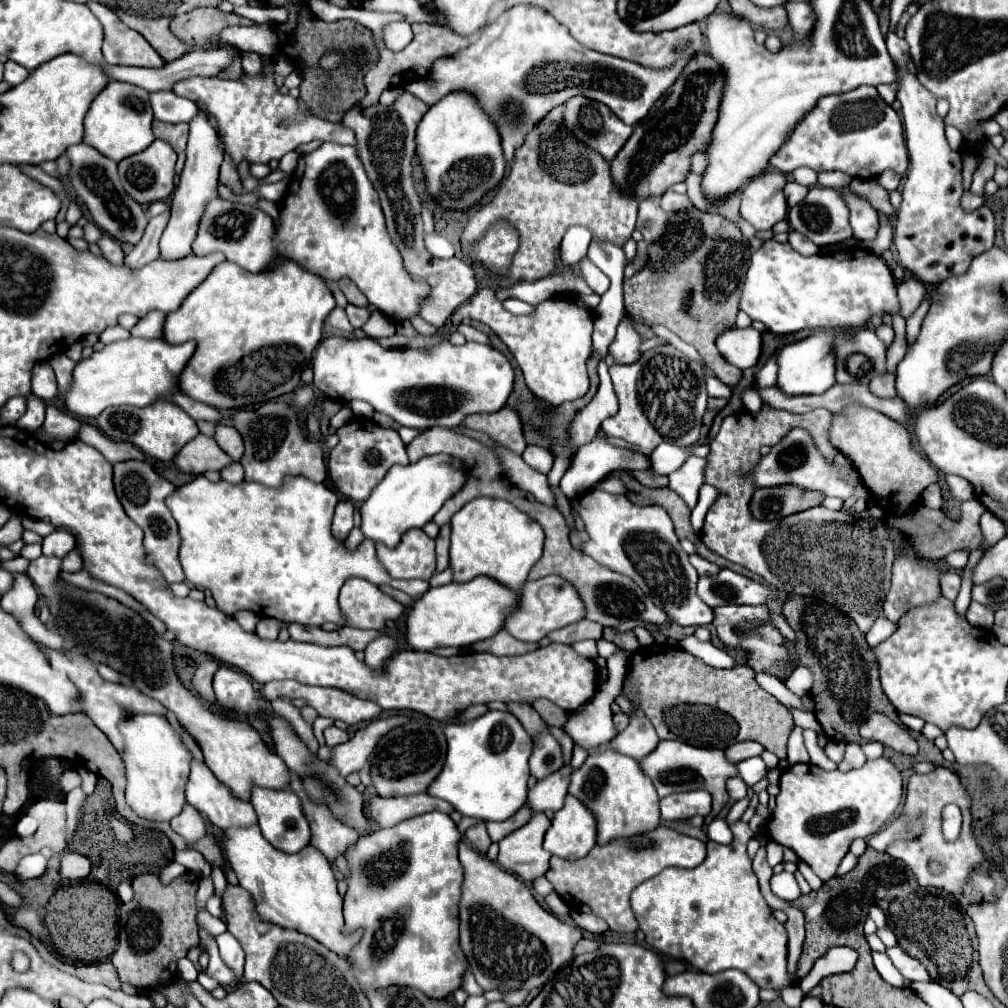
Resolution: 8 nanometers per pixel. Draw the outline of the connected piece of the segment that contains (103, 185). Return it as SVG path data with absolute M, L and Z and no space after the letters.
M89 145L69 147L67 157L71 159L71 173L69 173L71 185L77 191L77 195L85 201L97 227L123 243L137 245L145 233L147 215L145 215L145 209L123 191L123 185L117 179L117 163L103 157Z

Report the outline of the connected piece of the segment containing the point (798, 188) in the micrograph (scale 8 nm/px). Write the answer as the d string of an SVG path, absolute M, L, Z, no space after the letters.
M789 181L785 185L785 197L787 197L789 207L795 207L797 203L801 203L805 199L805 195L807 195L807 187L803 187L803 185L795 183L795 181Z

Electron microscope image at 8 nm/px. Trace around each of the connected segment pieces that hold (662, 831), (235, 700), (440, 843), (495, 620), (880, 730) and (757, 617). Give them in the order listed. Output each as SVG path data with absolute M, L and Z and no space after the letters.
M657 827L647 831L645 835L615 839L605 847L595 845L589 855L579 861L565 861L559 857L551 857L549 871L545 877L557 891L557 895L575 911L589 911L601 917L609 929L617 933L633 933L637 931L637 921L629 907L631 891L655 877L663 867L687 867L693 869L705 859L705 843L681 833L675 833L669 827Z
M221 665L213 677L213 689L217 703L227 711L247 713L257 711L261 707L261 701L257 701L251 681L245 677L245 673Z
M431 811L431 813L423 813L411 819L405 819L389 829L377 829L365 837L359 837L359 841L355 845L347 847L345 859L347 859L347 867L349 867L349 875L345 877L347 881L347 893L343 897L343 917L345 917L345 925L343 925L343 933L351 935L355 931L363 931L361 941L343 957L347 961L347 965L351 965L351 973L355 973L355 979L359 981L359 987L363 987L363 993L367 991L379 991L379 989L389 989L391 985L411 985L419 991L423 991L427 997L431 999L447 999L451 997L451 993L455 989L461 989L465 973L467 973L467 959L465 953L459 947L459 897L461 897L461 885L463 885L463 867L457 859L457 845L461 841L461 833L457 831L453 819L447 813L441 811Z
M483 575L467 583L449 583L429 589L407 611L407 645L415 651L433 651L437 647L467 647L487 639L501 629L503 617L515 607L517 597L519 593Z
M875 713L871 715L859 729L861 737L867 741L883 743L885 747L895 749L903 755L917 755L917 741L909 735L909 731L897 723L893 723L887 715Z
M727 605L713 609L713 625L717 629L719 639L729 649L743 649L747 651L747 665L751 665L755 671L767 671L771 675L783 675L785 663L789 661L789 653L785 649L781 633L769 623L767 609L765 607L747 607L747 605Z

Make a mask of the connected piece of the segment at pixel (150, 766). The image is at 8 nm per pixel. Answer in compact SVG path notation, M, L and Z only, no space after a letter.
M135 715L121 721L125 739L125 769L127 769L127 805L147 821L171 821L185 805L185 783L189 777L191 753L181 741L173 725L157 715Z

